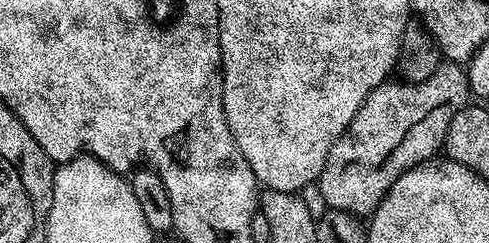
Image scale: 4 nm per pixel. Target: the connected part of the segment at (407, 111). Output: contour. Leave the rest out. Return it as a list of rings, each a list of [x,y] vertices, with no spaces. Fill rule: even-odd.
[[[443,62],[418,84],[386,82],[371,90],[347,130],[331,146],[321,171],[321,193],[329,208],[368,217],[408,168],[434,159],[442,151],[451,118],[470,103],[469,78],[457,62]]]

